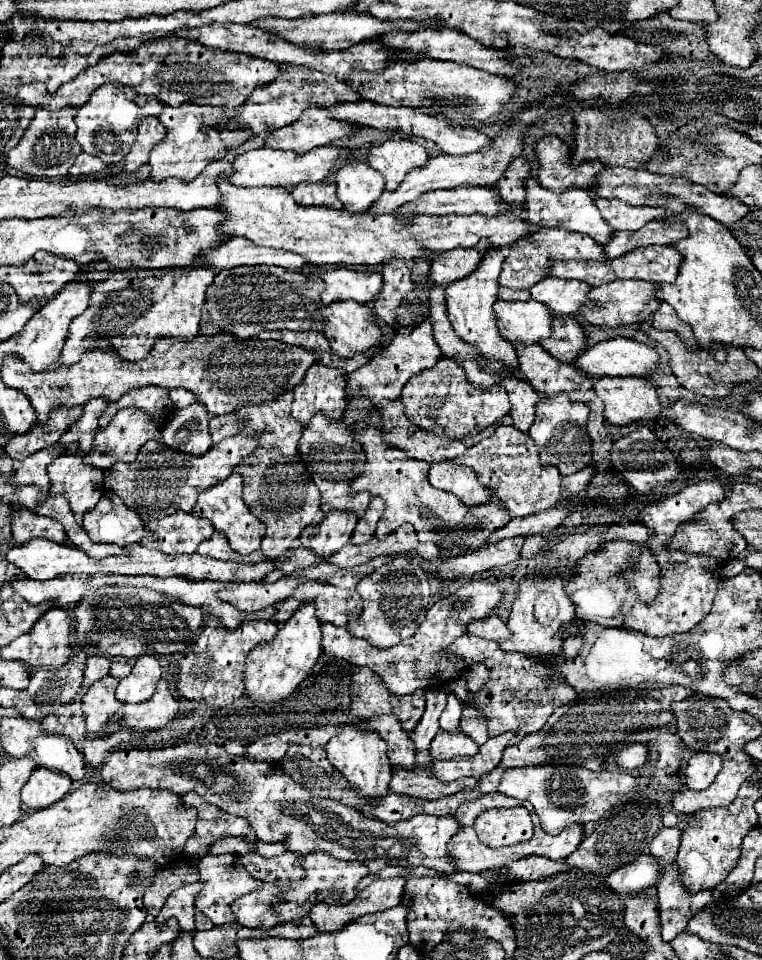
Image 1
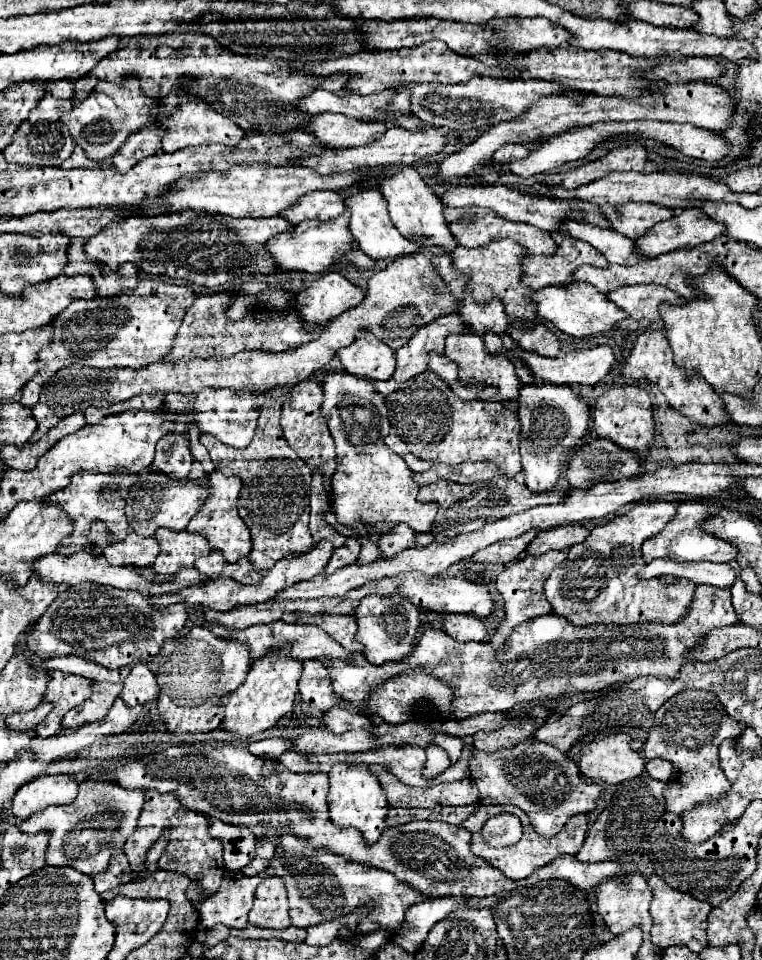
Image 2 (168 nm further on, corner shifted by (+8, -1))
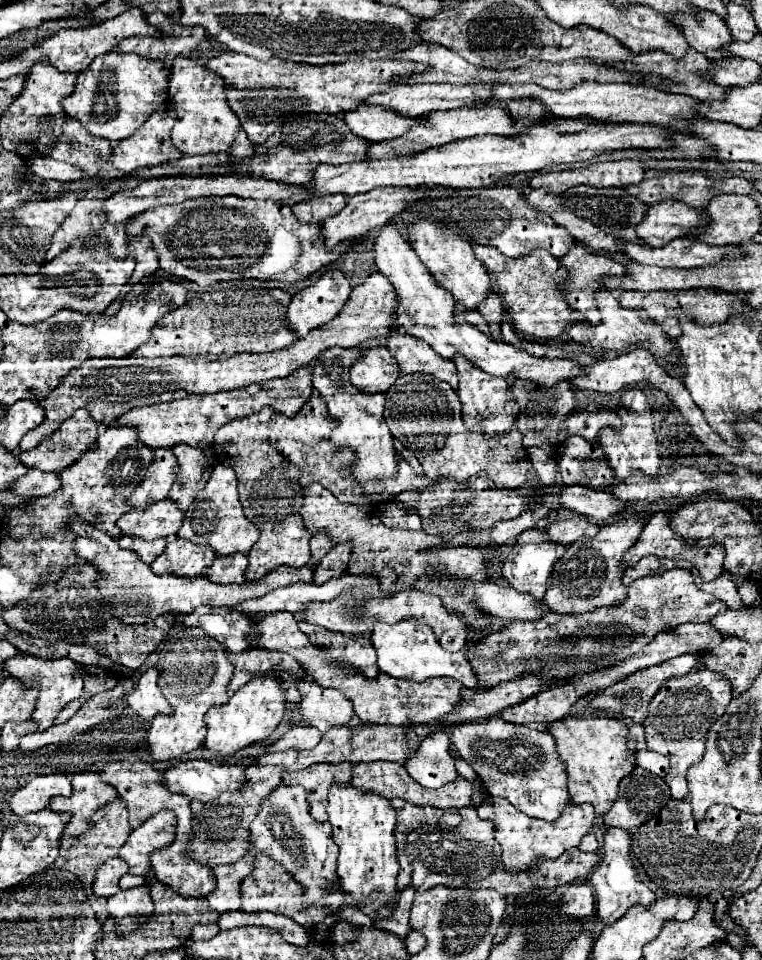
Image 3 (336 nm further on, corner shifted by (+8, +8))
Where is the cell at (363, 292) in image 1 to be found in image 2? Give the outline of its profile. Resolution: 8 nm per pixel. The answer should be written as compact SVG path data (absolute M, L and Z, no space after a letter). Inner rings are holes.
M327 272L297 294L297 308L301 310L303 320L325 324L341 312L357 306L363 296L365 292L339 272Z

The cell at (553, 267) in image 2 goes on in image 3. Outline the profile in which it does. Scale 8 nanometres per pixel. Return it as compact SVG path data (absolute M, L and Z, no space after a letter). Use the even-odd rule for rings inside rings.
M575 245L567 257L568 281L565 299L571 307L579 309L589 323L599 323L601 315L595 303L595 291L607 289L603 279L607 275L627 275L627 267L603 253L593 253L583 245Z

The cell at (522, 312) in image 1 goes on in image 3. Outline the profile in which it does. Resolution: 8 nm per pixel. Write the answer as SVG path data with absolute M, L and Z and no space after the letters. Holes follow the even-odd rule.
M417 219L407 229L409 229L409 237L411 237L411 245L413 245L415 253L419 255L423 265L431 271L431 275L435 275L435 281L441 287L449 289L453 293L453 297L459 303L463 303L467 309L475 309L479 305L479 301L483 301L487 297L487 293L491 291L493 281L491 281L489 273L485 271L483 263L475 257L471 245L467 241L463 241L461 237L453 235L451 229L439 225L431 219Z

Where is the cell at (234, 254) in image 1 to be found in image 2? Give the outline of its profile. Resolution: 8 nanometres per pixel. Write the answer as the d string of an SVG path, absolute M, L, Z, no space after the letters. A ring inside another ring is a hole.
M345 210L341 216L329 222L319 220L305 220L303 224L293 226L291 232L281 232L267 244L267 252L271 252L271 258L275 264L279 264L279 270L301 270L301 272L323 272L327 270L345 250L353 246L353 236L349 232L349 212Z

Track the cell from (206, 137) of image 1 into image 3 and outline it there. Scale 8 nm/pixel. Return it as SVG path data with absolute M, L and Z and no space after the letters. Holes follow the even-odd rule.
M207 37L199 47L201 57L193 59L187 55L177 55L173 61L173 73L169 81L169 93L173 93L173 105L177 111L177 121L171 133L173 145L183 153L183 155L207 155L207 153L221 153L229 151L231 143L235 139L235 133L239 131L241 123L235 111L231 111L229 101L227 101L227 87L225 81L209 71L207 59L221 55L225 49L211 37Z

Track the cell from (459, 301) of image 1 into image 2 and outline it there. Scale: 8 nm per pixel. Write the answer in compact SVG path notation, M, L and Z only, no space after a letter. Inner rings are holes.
M465 326L465 332L461 334L451 334L445 342L445 356L453 362L457 362L459 366L459 380L463 384L479 384L479 382L485 382L485 384L493 384L499 388L501 392L501 398L503 400L515 400L519 396L519 378L515 374L515 368L511 364L511 360L503 354L491 354L485 350L485 342L481 336L477 336L473 332L471 326Z

